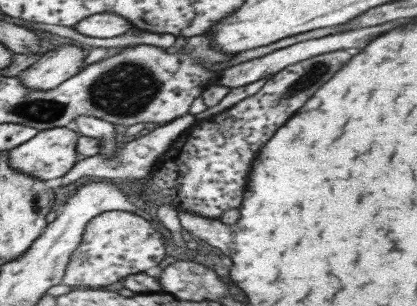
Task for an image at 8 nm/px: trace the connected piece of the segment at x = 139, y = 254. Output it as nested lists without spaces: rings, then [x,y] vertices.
[[[137,211],[99,213],[83,229],[83,237],[71,253],[71,261],[65,265],[65,273],[59,285],[83,285],[87,289],[101,289],[103,285],[117,287],[119,281],[123,281],[125,277],[145,273],[149,267],[157,267],[165,259],[165,243],[167,237],[163,235],[163,231],[151,225],[151,219]]]

